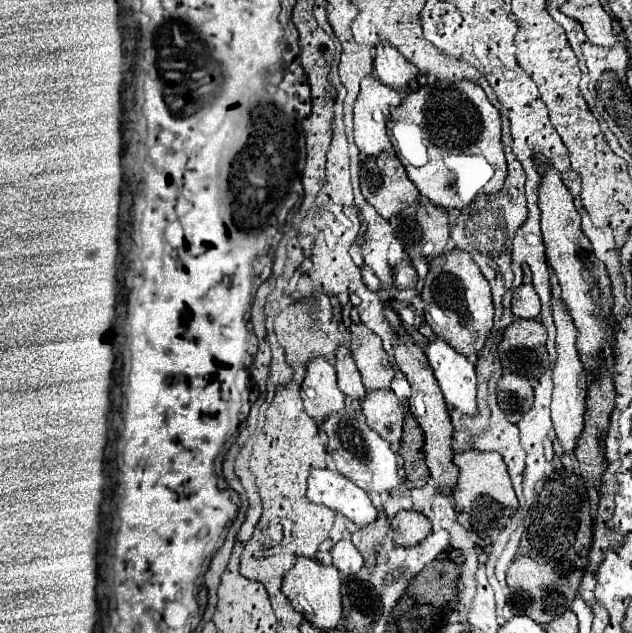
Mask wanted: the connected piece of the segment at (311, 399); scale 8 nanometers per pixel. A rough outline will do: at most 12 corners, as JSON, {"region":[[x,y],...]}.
{"region":[[309,360],[301,384],[305,410],[317,424],[343,410],[335,368]]}

